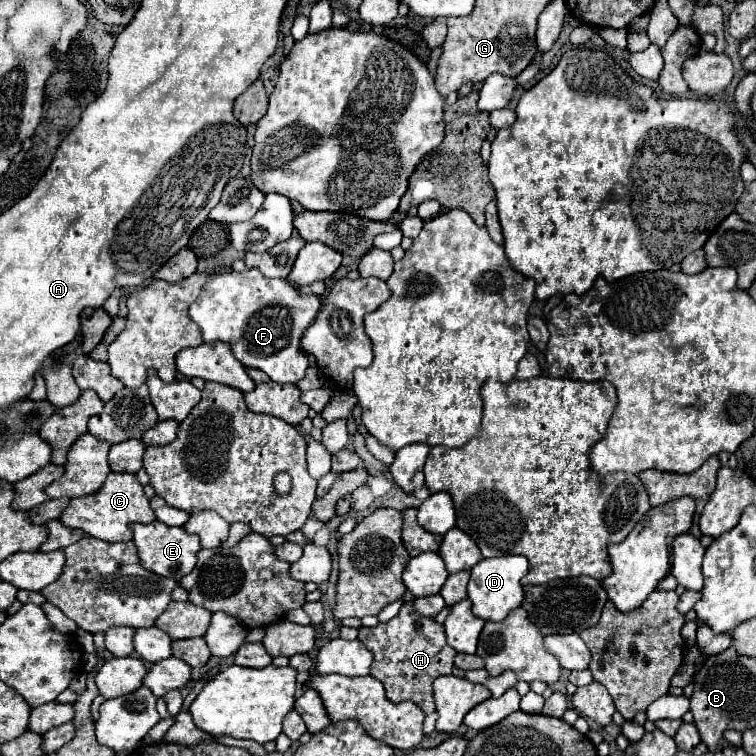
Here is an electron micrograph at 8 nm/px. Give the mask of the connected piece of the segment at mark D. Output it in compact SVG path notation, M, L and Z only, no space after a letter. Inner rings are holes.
M499 556L499 558L487 558L481 560L481 564L473 566L471 580L467 586L467 598L473 602L473 614L481 620L493 620L501 622L513 612L513 608L521 606L523 600L523 588L521 578L527 574L527 560L525 556Z

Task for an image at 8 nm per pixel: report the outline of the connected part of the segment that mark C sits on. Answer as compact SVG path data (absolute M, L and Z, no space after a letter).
M111 472L103 484L103 488L97 490L97 494L87 494L79 498L71 498L69 506L61 514L61 524L69 528L79 528L87 536L93 536L97 540L105 542L125 542L131 540L133 532L129 530L129 524L149 524L155 520L153 510L149 508L149 498L143 494L143 486L139 484L135 474L115 474Z

